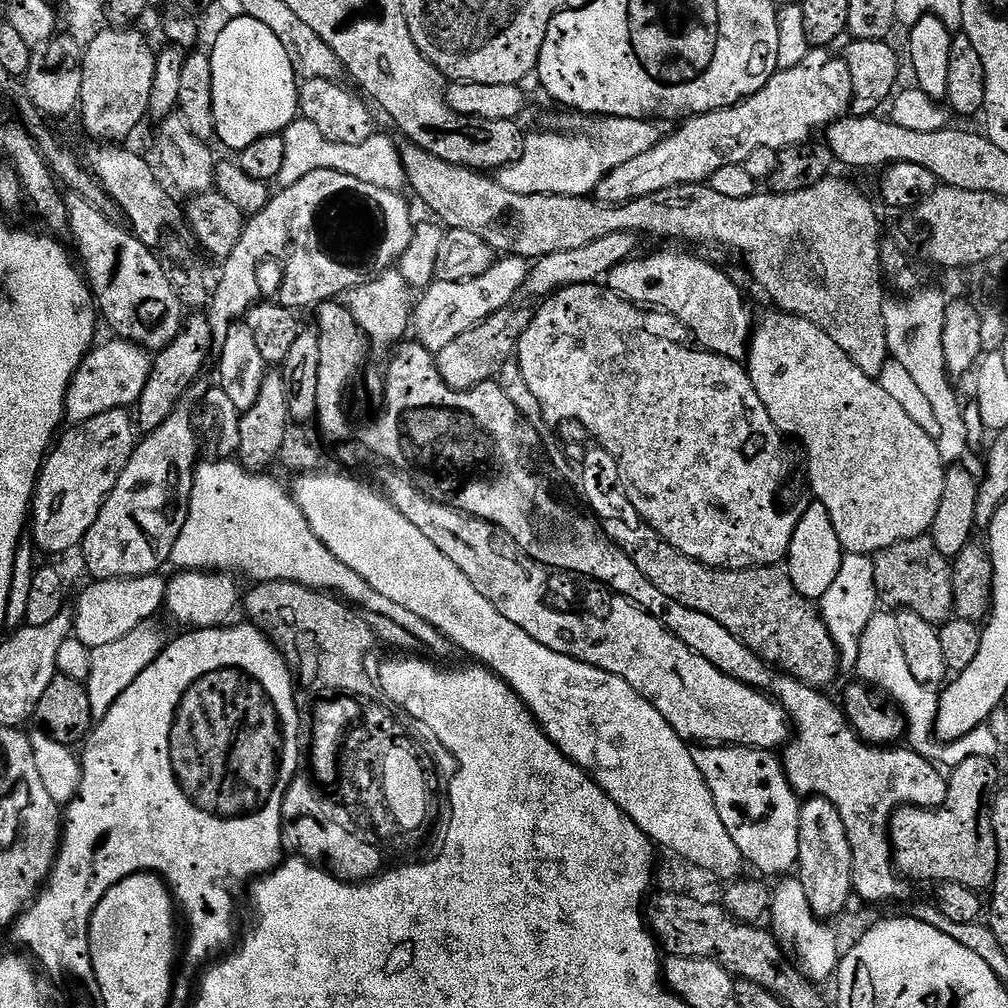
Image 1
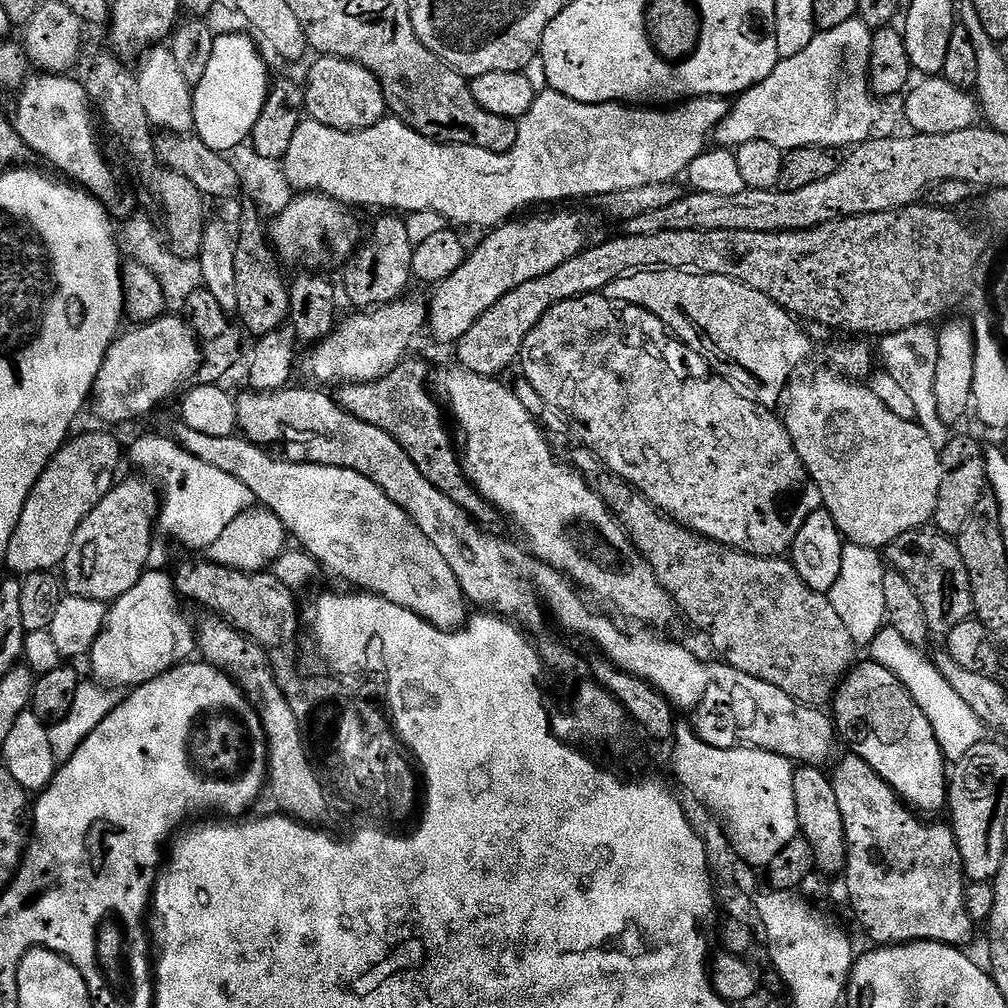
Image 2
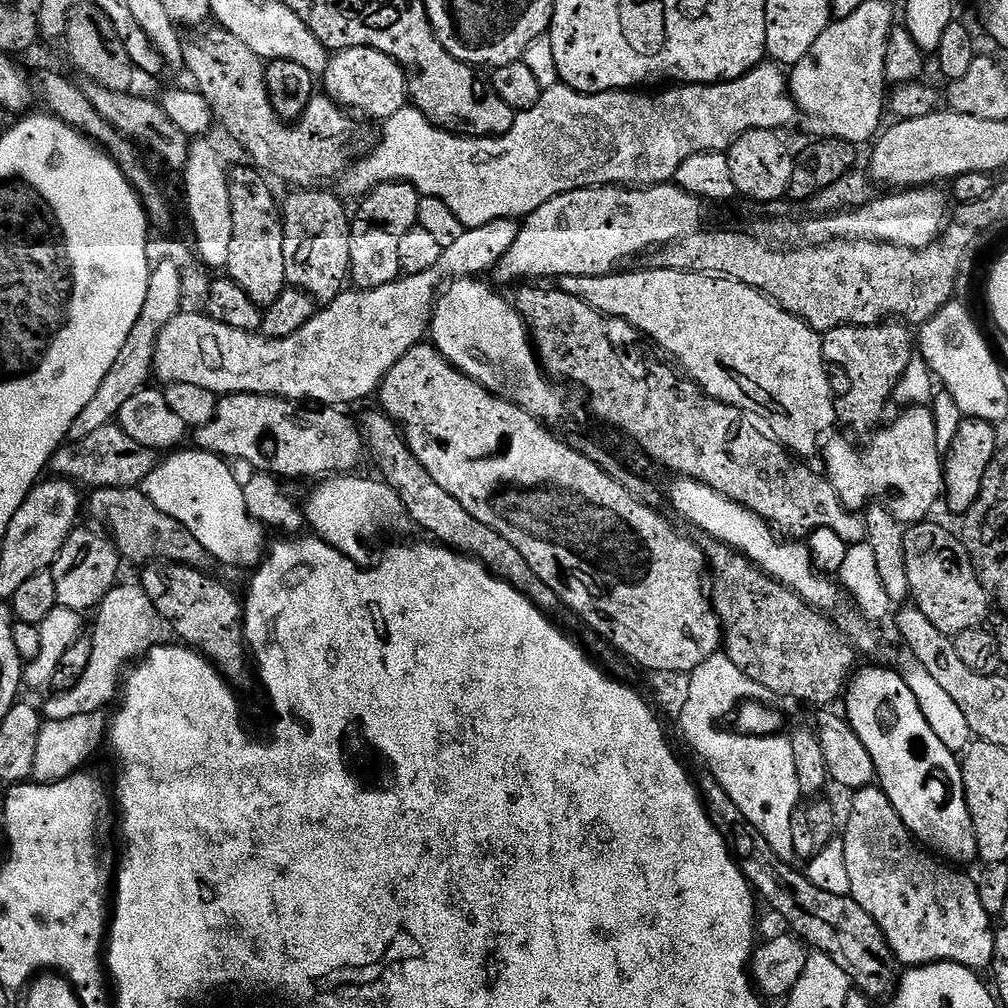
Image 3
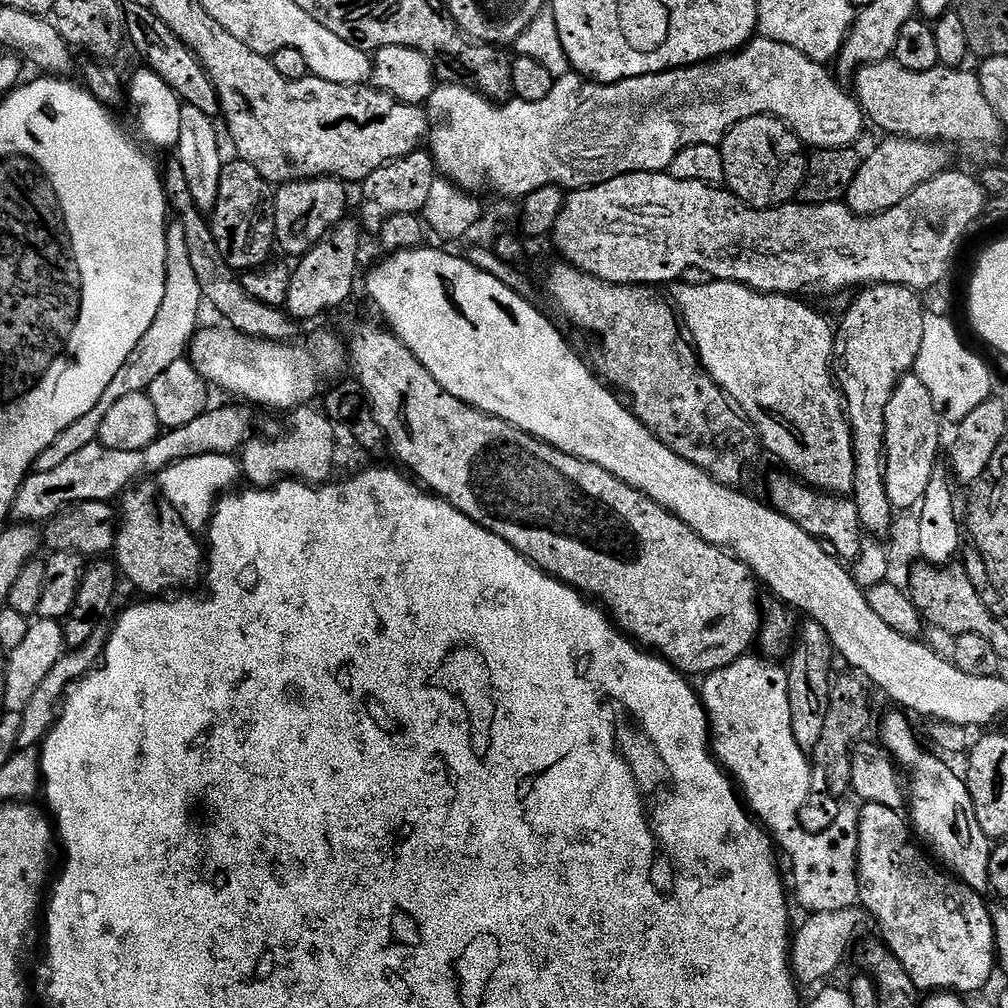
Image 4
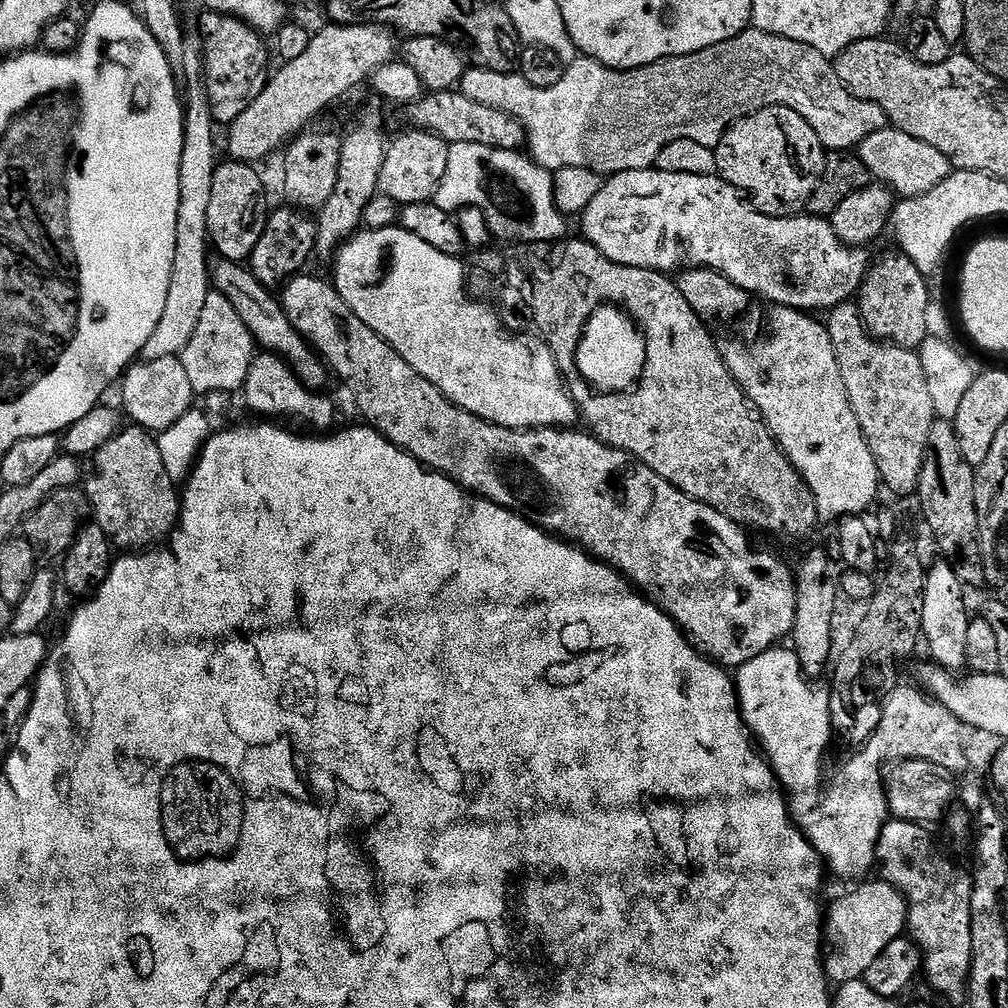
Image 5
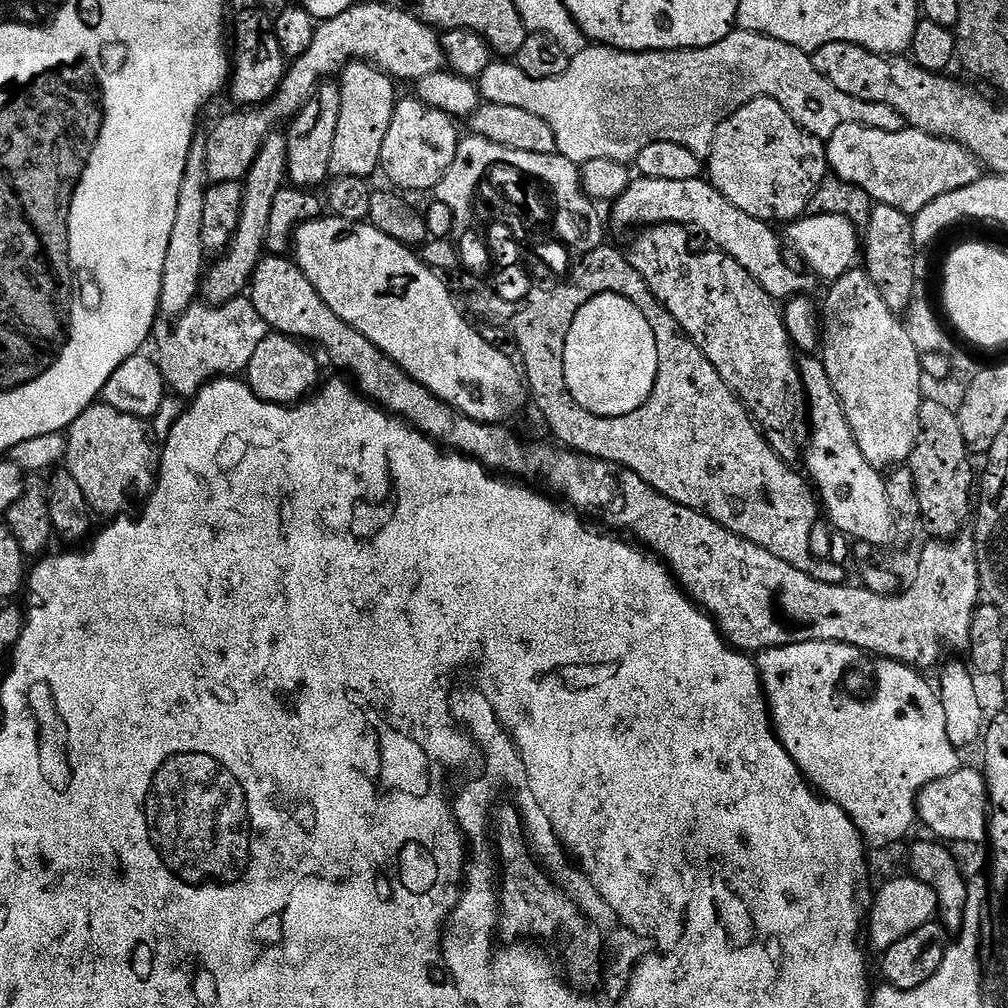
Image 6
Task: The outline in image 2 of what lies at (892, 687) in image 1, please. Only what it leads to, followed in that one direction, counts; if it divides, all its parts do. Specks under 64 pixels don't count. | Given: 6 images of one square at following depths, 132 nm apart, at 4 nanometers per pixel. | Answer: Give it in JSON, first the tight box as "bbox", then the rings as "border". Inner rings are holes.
{"bbox":[870,626,986,762],"border":[[[885,626],[878,634],[878,638],[874,638],[874,642],[870,645],[870,652],[872,652],[871,659],[875,663],[886,666],[886,670],[890,670],[890,674],[897,676],[902,686],[906,686],[906,690],[910,690],[922,714],[926,714],[934,730],[934,738],[938,738],[938,746],[944,751],[945,761],[955,762],[966,758],[966,754],[970,754],[974,746],[985,743],[986,729],[978,714],[974,714],[974,710],[970,710],[970,706],[962,702],[954,686],[950,686],[950,682],[942,678],[935,663],[929,657],[927,660],[922,656],[924,654],[919,649],[910,646],[902,638],[902,634],[898,634],[898,630]]]}

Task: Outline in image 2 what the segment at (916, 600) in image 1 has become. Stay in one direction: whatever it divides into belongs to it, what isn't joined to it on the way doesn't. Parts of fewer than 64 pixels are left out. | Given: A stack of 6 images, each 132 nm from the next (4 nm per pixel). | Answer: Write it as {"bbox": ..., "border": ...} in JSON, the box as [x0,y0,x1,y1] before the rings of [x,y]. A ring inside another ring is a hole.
{"bbox":[886,526,973,637],"border":[[[935,526],[915,528],[888,545],[886,560],[891,571],[902,574],[914,588],[914,594],[918,594],[922,614],[926,614],[928,630],[933,637],[947,637],[958,622],[973,615],[970,576],[966,574],[966,562],[962,562],[962,554],[953,537],[939,532]]]}

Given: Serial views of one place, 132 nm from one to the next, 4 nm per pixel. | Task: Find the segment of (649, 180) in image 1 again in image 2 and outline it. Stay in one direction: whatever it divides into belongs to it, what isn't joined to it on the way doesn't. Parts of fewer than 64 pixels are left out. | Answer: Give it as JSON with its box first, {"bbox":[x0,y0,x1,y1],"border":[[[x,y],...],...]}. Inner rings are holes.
{"bbox":[715,18,877,152],"border":[[[859,18],[842,22],[834,30],[817,31],[806,50],[794,58],[780,59],[768,77],[735,97],[728,116],[716,127],[715,143],[735,150],[746,142],[771,142],[785,152],[795,148],[841,150],[864,143],[876,124],[877,101],[868,81],[872,33]]]}

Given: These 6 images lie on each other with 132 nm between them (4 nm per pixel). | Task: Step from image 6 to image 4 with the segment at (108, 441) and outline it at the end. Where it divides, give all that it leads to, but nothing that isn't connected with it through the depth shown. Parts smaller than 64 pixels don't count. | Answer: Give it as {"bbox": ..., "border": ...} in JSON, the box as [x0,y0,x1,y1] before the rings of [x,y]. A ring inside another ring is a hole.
{"bbox":[114,478,206,598],"border":[[[144,478],[139,482],[132,485],[131,488],[128,489],[127,492],[124,493],[123,496],[119,497],[118,500],[118,527],[116,529],[116,546],[114,549],[114,563],[122,573],[123,579],[124,576],[129,580],[130,583],[133,584],[134,587],[137,588],[138,591],[144,592],[145,597],[148,598],[160,598],[165,594],[176,594],[181,590],[188,590],[192,583],[195,582],[196,579],[201,579],[202,573],[206,568],[206,552],[202,547],[201,541],[200,544],[198,541],[197,533],[191,532],[186,526],[186,522],[182,522],[182,514],[178,514],[178,510],[174,510],[174,506],[170,504],[167,497],[164,496],[164,493],[161,492],[159,483],[153,482],[151,479]]]}

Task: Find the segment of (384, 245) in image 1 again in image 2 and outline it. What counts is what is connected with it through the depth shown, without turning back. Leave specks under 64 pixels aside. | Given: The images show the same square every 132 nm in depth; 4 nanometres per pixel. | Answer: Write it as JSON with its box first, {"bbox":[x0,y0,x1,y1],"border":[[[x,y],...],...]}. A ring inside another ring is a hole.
{"bbox":[270,192,362,264],"border":[[[305,192],[292,199],[279,217],[271,221],[270,244],[276,249],[281,261],[296,264],[308,260],[320,248],[320,240],[328,243],[328,248],[338,259],[347,261],[362,243],[357,213],[347,204],[340,204],[334,198],[322,196],[318,192]]]}

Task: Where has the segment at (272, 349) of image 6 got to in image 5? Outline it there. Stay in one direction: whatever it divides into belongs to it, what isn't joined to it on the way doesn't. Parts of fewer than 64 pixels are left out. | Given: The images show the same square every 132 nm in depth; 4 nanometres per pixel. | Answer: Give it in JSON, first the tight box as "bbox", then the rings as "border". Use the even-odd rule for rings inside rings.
{"bbox":[242,351,336,430],"border":[[[261,351],[253,358],[249,376],[242,389],[245,405],[257,412],[260,418],[280,418],[285,416],[288,420],[301,420],[309,424],[312,430],[328,430],[336,420],[336,408],[322,396],[319,391],[312,391],[299,380],[295,370],[283,356],[272,352]]]}

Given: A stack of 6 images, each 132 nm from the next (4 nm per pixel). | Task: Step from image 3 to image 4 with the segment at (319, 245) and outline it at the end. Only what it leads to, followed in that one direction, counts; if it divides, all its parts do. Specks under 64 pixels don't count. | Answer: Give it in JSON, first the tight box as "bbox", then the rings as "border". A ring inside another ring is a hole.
{"bbox":[274,176,349,258],"border":[[[317,176],[312,180],[292,181],[281,185],[276,191],[274,202],[274,222],[276,223],[276,243],[279,251],[291,258],[304,256],[331,228],[341,224],[349,215],[348,192],[345,181],[331,176]]]}

